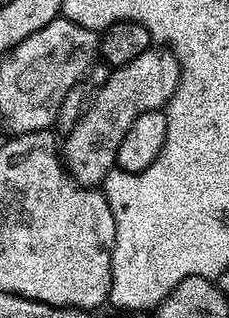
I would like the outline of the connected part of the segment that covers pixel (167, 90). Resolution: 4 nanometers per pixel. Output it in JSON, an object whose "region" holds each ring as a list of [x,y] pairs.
{"region":[[[152,47],[141,51],[137,59],[112,68],[109,79],[94,90],[81,119],[61,141],[61,160],[68,173],[83,188],[100,186],[104,178],[116,168],[117,151],[125,131],[133,127],[133,119],[150,109],[163,109],[179,82],[179,64],[166,47]]]}

